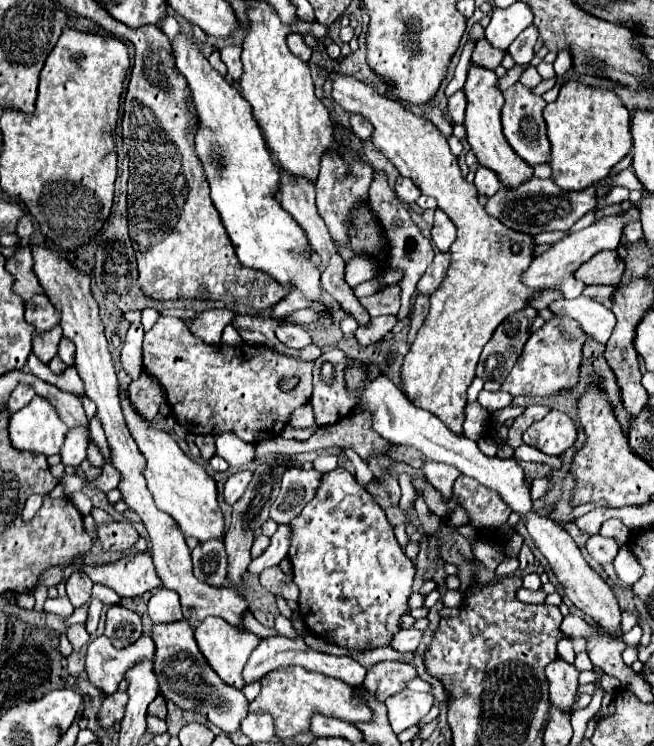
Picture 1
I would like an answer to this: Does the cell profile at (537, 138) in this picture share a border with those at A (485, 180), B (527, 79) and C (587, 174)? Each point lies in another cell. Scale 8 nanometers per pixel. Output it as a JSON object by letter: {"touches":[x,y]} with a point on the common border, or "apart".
{"A":"apart","B":{"touches":[524,85]},"C":{"touches":[546,133]}}

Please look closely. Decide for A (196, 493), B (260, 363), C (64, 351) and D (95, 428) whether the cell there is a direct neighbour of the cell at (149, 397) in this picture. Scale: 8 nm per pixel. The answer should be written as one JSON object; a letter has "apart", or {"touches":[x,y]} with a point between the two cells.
{"A":{"touches":[136,409]},"B":{"touches":[158,382]},"C":"apart","D":"apart"}

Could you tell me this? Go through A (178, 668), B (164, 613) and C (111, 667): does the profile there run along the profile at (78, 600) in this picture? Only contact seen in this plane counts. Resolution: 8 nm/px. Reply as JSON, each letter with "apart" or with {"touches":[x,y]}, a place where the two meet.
{"A":"apart","B":"apart","C":"apart"}

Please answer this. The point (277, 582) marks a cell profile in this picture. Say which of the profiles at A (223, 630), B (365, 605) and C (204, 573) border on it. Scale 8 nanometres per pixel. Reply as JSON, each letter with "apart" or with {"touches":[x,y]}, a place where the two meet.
{"A":"apart","B":{"touches":[296,586]},"C":"apart"}

